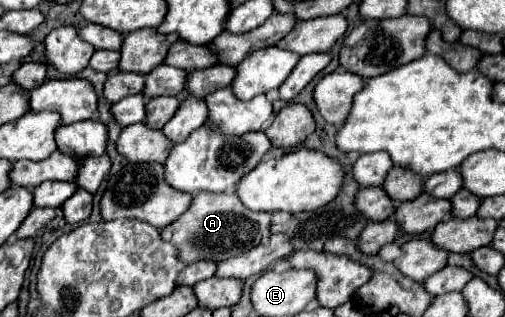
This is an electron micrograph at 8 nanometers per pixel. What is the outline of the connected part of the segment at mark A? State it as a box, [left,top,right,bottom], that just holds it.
[163,192,271,264]

